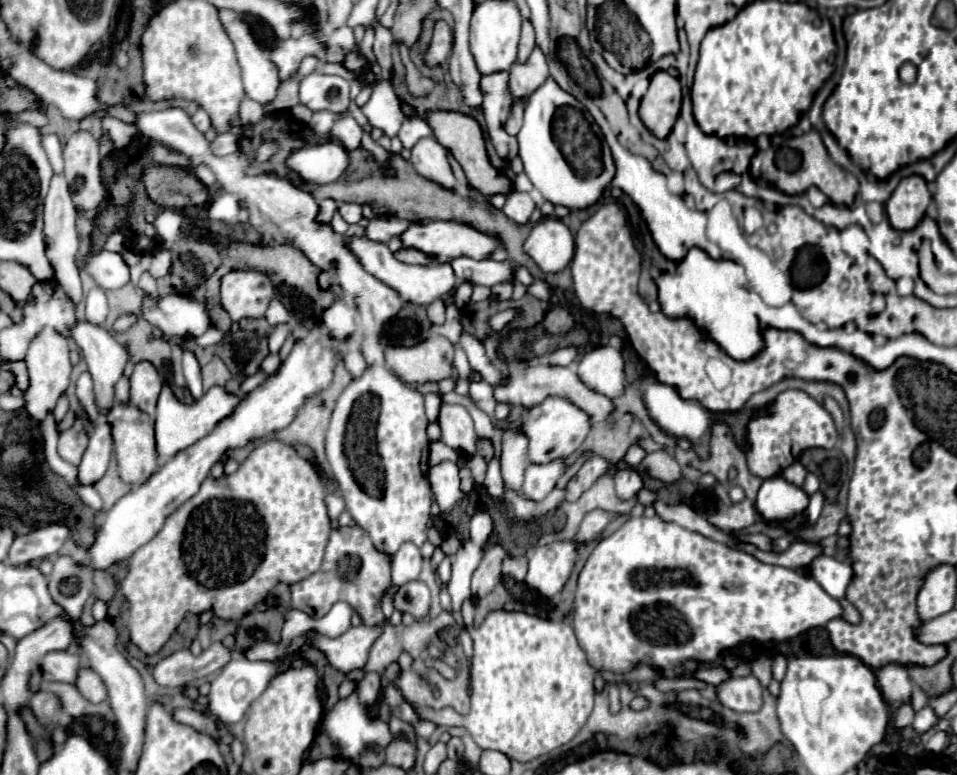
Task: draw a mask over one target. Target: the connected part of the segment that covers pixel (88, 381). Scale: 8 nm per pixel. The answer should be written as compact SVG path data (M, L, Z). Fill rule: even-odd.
M84 372L78 382L76 382L76 396L80 400L80 406L84 410L88 410L88 416L94 420L94 422L102 422L104 418L100 416L96 404L94 404L94 386L92 386L92 378L88 372Z

